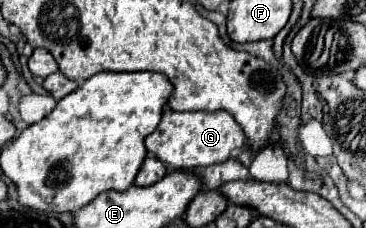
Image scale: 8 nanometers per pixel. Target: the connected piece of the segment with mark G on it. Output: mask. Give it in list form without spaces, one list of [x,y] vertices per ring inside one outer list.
[[[166,109],[164,117],[154,133],[150,133],[144,143],[150,153],[154,153],[164,165],[172,169],[196,169],[226,161],[230,153],[244,147],[246,135],[234,121],[234,117],[224,111],[172,111]]]

